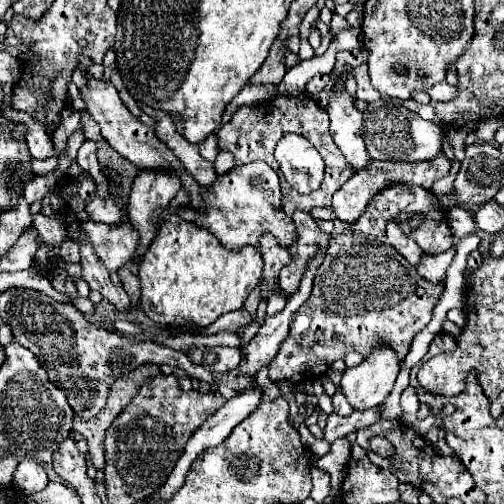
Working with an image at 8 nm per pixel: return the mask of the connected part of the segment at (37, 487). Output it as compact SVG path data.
M23 459L13 473L13 487L23 495L33 495L47 487L49 479L37 461Z

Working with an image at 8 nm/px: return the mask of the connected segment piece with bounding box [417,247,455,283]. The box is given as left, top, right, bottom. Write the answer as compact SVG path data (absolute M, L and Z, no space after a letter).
M455 247L447 249L445 253L439 253L439 255L423 255L421 263L417 267L419 275L431 283L443 283L445 271L447 271L449 263L453 261L453 255L455 255Z

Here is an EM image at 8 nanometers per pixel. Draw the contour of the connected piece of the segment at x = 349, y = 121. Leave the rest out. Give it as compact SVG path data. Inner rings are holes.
M331 89L327 113L331 119L331 135L335 145L341 149L349 165L359 171L369 165L367 149L359 135L361 131L361 111L355 107L355 97L349 91Z

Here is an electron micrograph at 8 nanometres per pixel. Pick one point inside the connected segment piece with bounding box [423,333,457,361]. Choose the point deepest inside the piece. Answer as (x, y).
(443, 342)

